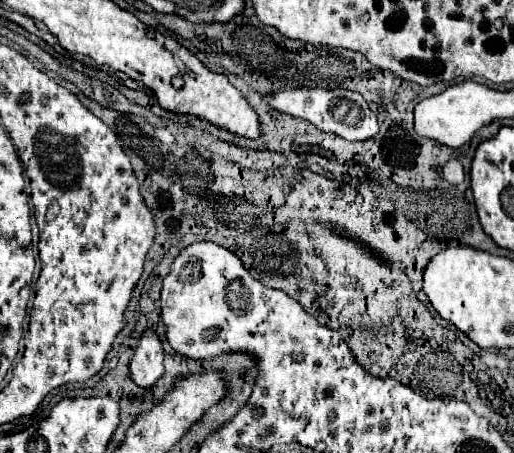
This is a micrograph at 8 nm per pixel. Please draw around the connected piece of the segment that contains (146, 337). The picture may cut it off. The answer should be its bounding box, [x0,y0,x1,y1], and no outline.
[131,332,163,390]

